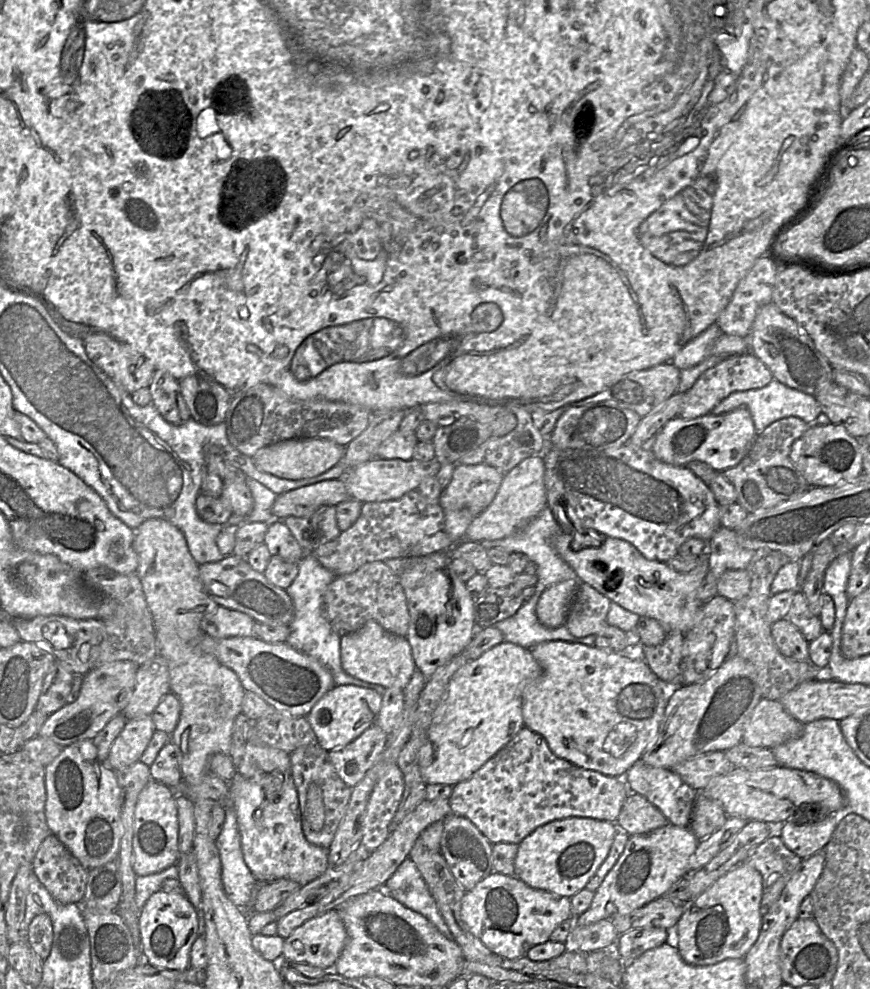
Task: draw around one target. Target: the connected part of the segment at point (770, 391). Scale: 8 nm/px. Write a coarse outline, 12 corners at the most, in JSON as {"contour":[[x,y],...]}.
{"contour":[[775,379],[731,393],[710,413],[748,409],[757,434],[797,417],[831,424],[814,396]]}

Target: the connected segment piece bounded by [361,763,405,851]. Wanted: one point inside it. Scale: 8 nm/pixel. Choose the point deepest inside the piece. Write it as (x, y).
(383, 803)

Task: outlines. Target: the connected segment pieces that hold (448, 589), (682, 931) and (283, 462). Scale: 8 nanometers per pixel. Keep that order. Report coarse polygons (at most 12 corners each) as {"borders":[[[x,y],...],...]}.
{"borders":[[[449,551],[399,576],[428,679],[470,643],[475,601]],[[743,863],[688,905],[691,965],[743,958],[759,937],[763,879]],[[290,439],[259,449],[260,471],[302,480],[341,461],[344,446]]]}

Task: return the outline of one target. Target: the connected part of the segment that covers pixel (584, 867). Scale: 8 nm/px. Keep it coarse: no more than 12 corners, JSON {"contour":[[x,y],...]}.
{"contour":[[615,822],[539,826],[518,844],[515,877],[570,898],[605,860]]}

